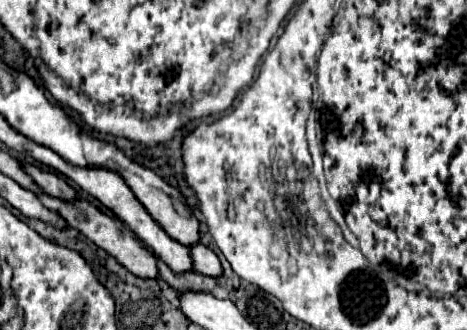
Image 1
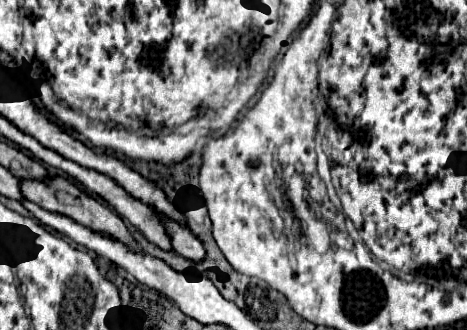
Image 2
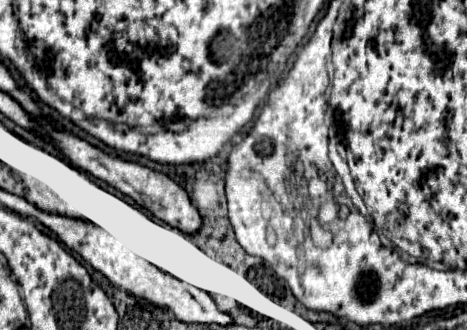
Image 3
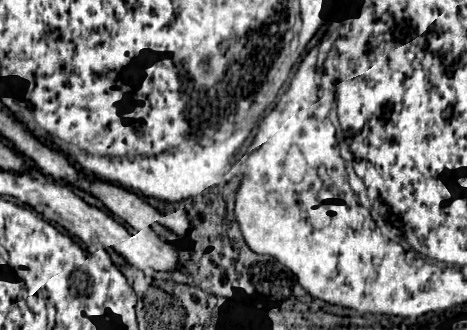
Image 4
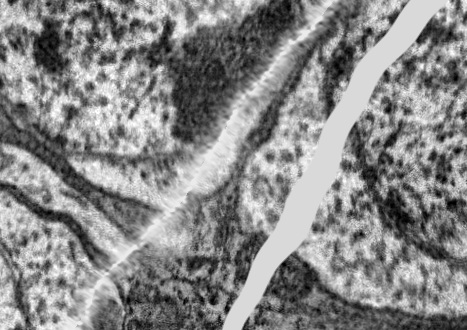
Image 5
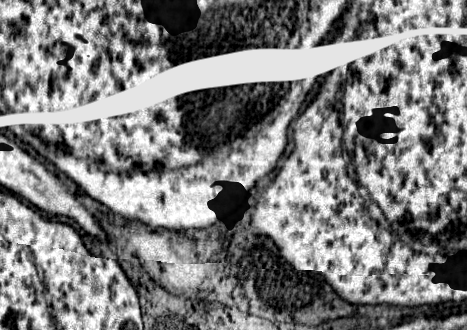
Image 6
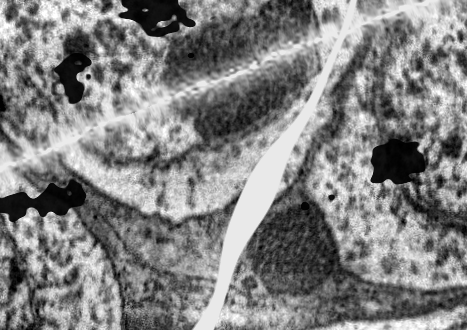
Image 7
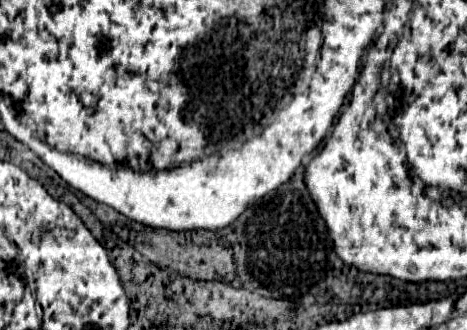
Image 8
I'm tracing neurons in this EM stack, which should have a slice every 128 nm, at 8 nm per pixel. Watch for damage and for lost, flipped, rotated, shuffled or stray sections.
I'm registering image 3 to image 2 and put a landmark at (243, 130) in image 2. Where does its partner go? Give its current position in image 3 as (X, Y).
(251, 116)

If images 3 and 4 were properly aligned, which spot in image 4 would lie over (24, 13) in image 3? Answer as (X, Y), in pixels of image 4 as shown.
(8, 30)

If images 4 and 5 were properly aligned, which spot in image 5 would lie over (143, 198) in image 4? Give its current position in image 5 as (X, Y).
(146, 197)

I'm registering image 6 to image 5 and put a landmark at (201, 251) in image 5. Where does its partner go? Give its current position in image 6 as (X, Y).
(216, 273)

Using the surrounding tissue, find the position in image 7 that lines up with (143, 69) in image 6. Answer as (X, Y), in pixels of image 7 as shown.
(142, 84)

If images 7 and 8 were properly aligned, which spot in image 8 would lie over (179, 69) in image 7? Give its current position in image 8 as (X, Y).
(189, 66)

